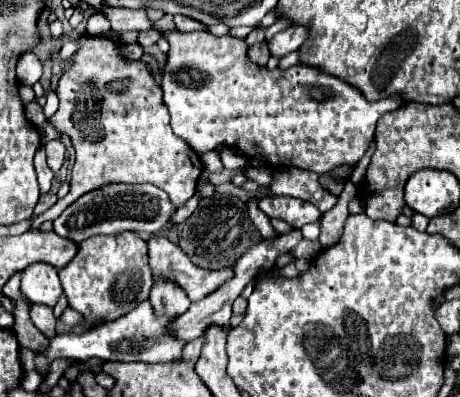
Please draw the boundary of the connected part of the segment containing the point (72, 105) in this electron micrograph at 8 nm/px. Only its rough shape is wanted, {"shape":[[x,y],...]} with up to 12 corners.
{"shape":[[79,38],[49,118],[75,148],[55,220],[107,184],[183,206],[203,164],[163,92],[109,38]]}

